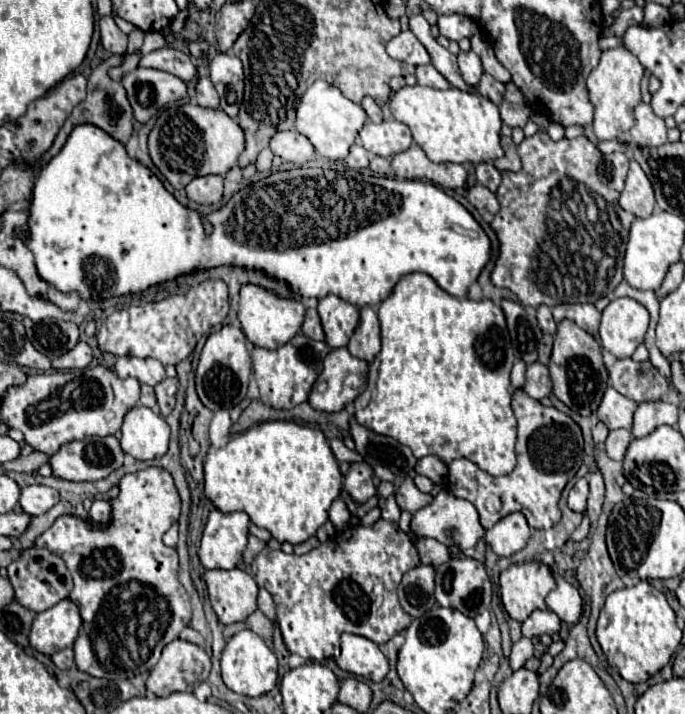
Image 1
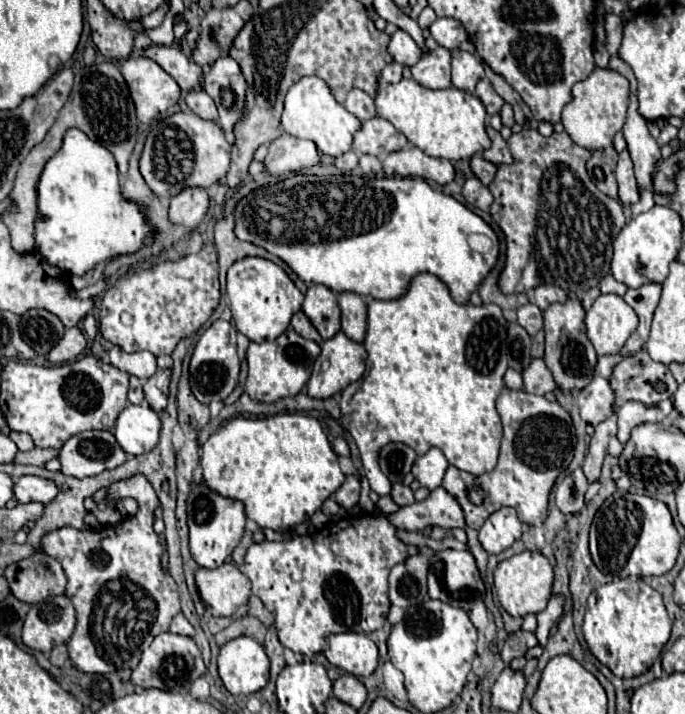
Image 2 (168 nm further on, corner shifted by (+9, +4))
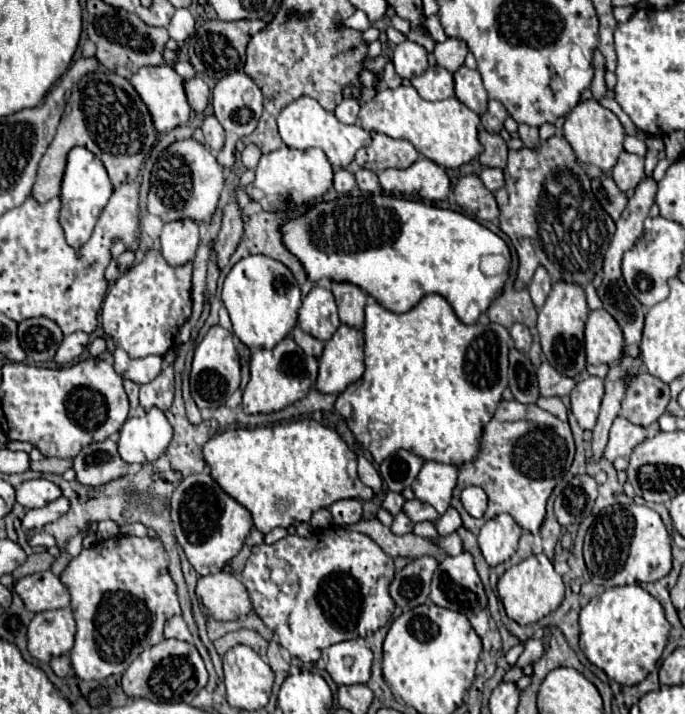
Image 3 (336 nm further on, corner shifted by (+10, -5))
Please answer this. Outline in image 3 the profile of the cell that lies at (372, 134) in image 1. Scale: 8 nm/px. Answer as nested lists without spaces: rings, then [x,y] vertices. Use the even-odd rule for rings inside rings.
[[[374,133],[372,135],[372,143],[368,147],[362,147],[356,153],[356,163],[362,169],[370,169],[370,171],[382,171],[388,167],[396,167],[396,169],[404,169],[410,167],[416,159],[420,157],[420,153],[416,151],[416,147],[408,141],[400,141],[400,139],[392,139],[388,135],[382,133]]]

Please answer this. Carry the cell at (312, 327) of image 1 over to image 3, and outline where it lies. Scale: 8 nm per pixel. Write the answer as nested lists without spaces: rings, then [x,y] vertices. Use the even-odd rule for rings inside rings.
[[[296,327],[292,333],[294,333],[294,341],[304,349],[306,355],[312,355],[312,357],[316,357],[316,359],[322,355],[324,343],[322,343],[320,339],[316,339],[316,337],[304,333],[300,327]]]

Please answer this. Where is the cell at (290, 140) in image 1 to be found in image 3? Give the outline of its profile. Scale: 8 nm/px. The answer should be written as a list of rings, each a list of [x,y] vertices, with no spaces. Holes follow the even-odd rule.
[[[280,147],[272,153],[266,153],[260,157],[260,163],[256,167],[256,179],[246,187],[246,193],[252,201],[260,203],[262,211],[270,213],[298,213],[304,211],[304,207],[318,203],[330,189],[332,189],[332,165],[324,151],[320,149],[290,149]]]

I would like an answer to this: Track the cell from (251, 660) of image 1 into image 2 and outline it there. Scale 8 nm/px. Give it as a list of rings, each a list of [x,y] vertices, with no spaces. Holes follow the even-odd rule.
[[[239,636],[223,644],[217,666],[225,688],[233,696],[259,692],[269,680],[269,658],[251,636]]]

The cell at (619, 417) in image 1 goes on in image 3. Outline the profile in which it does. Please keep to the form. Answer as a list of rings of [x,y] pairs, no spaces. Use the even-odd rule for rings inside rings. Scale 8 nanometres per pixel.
[[[588,377],[570,391],[572,413],[582,429],[592,429],[596,425],[600,401],[604,397],[604,381],[600,377]]]

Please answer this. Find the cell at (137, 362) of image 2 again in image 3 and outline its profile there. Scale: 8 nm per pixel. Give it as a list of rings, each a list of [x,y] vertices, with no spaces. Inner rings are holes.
[[[124,349],[114,351],[114,369],[124,379],[130,379],[138,385],[150,383],[162,371],[162,357],[148,355],[144,359],[130,359]]]

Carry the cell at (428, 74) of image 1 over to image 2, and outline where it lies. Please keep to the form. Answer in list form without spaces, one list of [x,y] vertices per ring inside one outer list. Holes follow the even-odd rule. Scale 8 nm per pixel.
[[[437,48],[429,54],[425,54],[415,66],[411,66],[413,80],[417,80],[421,86],[437,90],[437,88],[449,88],[451,86],[451,56],[449,50]]]

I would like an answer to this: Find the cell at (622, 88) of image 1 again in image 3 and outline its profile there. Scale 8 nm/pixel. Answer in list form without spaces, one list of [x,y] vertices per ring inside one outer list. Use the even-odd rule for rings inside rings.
[[[590,99],[590,101],[582,101],[576,109],[572,109],[572,113],[568,113],[564,123],[564,137],[582,163],[590,163],[598,169],[610,171],[616,165],[618,155],[624,151],[622,143],[626,133],[612,111],[604,109],[596,99]]]

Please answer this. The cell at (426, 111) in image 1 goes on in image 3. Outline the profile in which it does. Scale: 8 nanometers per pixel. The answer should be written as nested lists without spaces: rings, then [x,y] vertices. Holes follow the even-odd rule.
[[[402,85],[398,89],[378,89],[376,97],[360,107],[358,119],[368,131],[410,141],[420,151],[420,155],[444,169],[456,169],[478,157],[482,151],[482,145],[478,141],[480,117],[456,97],[430,103],[420,99],[414,87]]]

